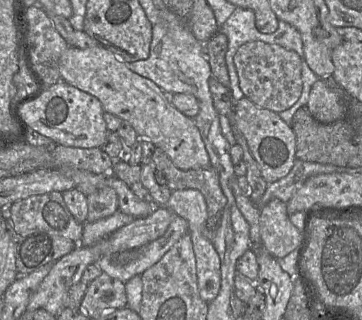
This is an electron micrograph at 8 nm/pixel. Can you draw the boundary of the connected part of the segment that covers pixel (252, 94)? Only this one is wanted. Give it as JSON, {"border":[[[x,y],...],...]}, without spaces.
{"border":[[[252,41],[239,47],[234,64],[243,94],[258,107],[280,113],[299,100],[303,89],[302,65],[296,52],[280,45]]]}

